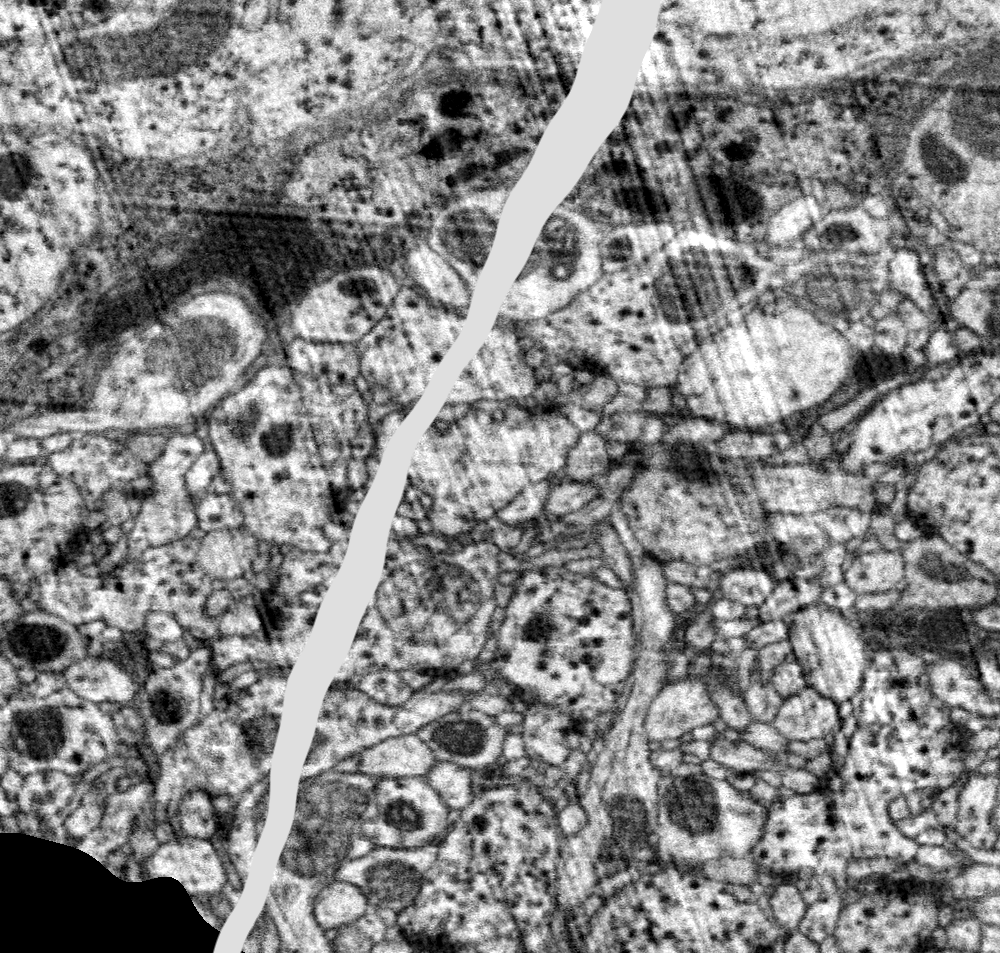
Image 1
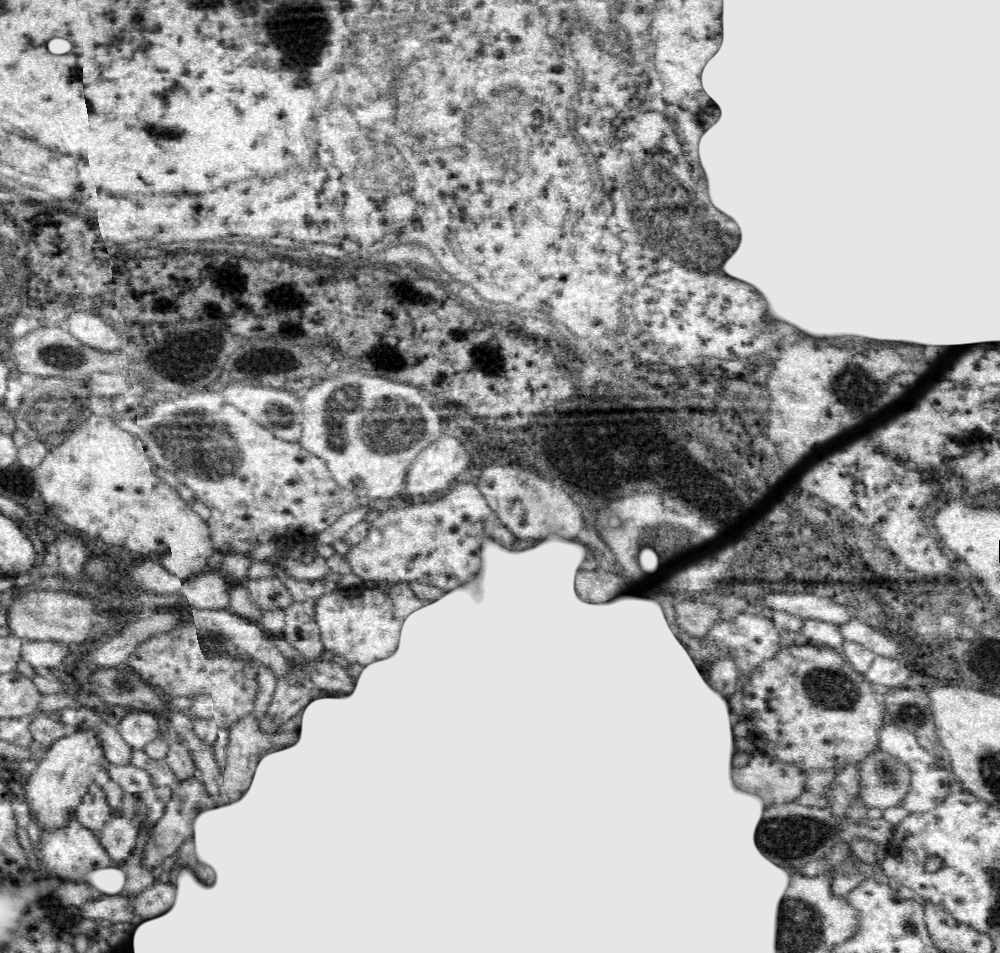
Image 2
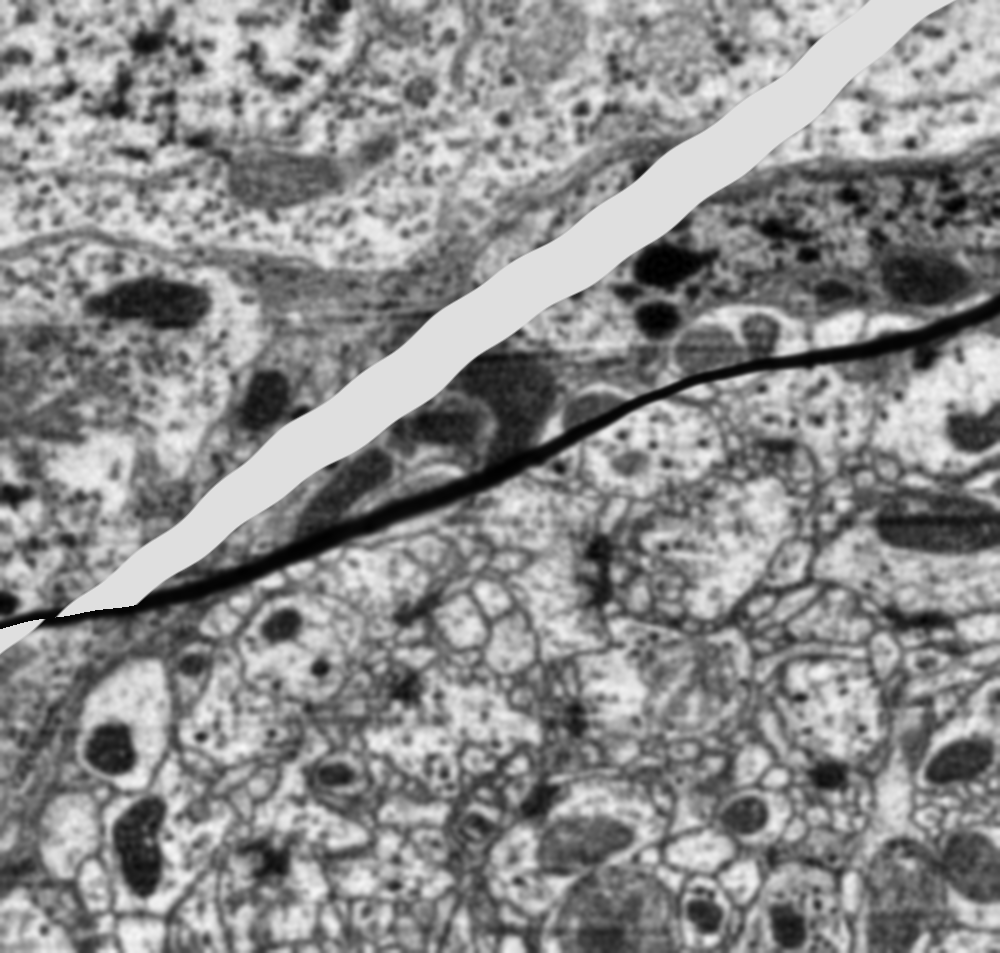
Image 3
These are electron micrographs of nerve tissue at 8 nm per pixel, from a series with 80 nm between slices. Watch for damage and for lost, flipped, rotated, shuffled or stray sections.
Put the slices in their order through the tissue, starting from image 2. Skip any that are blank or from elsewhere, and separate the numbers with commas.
2, 1, 3

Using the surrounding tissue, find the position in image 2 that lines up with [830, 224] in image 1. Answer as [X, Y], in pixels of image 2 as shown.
[62, 340]

